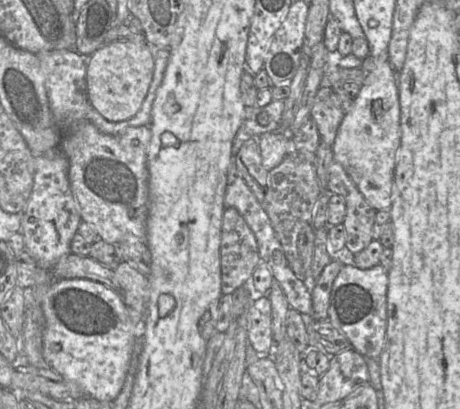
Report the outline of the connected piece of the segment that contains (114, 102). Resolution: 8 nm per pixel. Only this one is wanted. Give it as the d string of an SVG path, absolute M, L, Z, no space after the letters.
M112 41L87 58L86 86L89 104L105 119L120 122L139 110L152 80L154 48L146 43Z

